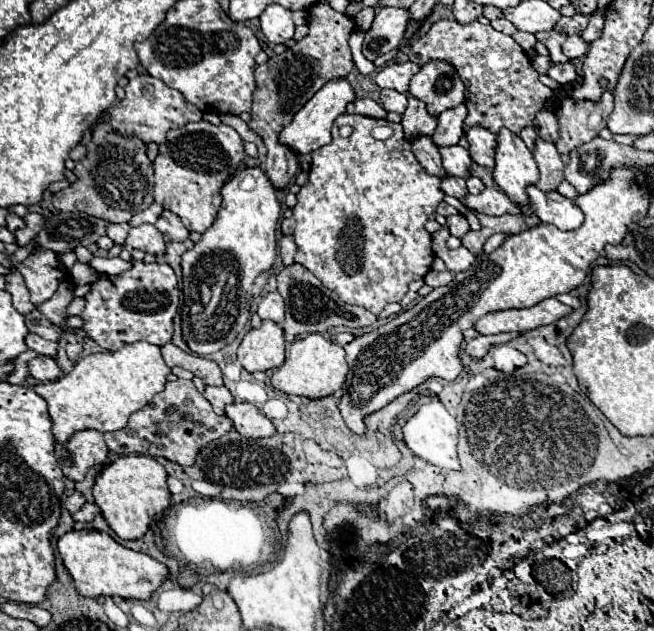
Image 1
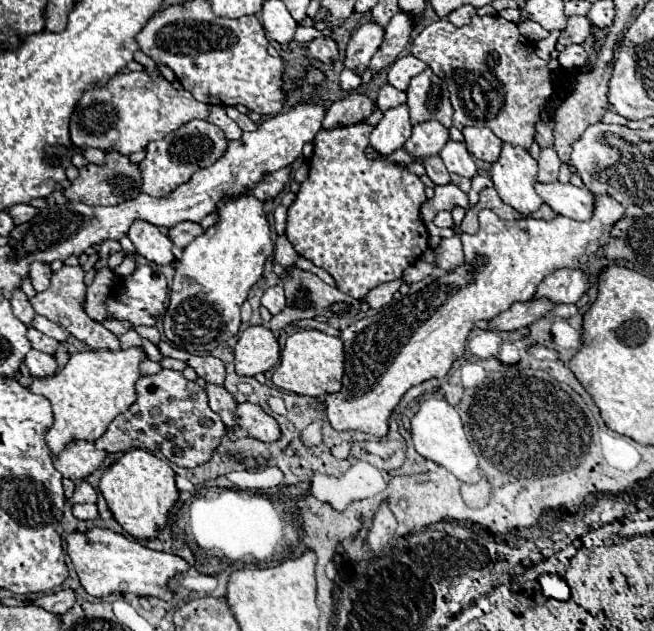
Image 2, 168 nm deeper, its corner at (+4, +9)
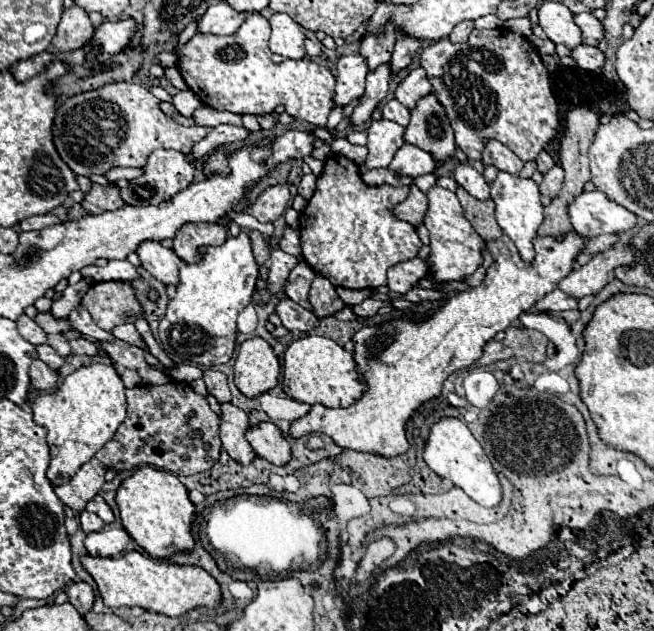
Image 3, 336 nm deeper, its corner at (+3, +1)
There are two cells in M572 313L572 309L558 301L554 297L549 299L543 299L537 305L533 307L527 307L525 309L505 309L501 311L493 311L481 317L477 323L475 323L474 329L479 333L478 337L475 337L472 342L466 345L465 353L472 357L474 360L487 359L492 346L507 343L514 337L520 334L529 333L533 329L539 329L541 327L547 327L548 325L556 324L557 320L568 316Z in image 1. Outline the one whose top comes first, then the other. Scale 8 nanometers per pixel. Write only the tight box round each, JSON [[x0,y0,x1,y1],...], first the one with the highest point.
[[474,297,572,335],[465,333,520,360]]

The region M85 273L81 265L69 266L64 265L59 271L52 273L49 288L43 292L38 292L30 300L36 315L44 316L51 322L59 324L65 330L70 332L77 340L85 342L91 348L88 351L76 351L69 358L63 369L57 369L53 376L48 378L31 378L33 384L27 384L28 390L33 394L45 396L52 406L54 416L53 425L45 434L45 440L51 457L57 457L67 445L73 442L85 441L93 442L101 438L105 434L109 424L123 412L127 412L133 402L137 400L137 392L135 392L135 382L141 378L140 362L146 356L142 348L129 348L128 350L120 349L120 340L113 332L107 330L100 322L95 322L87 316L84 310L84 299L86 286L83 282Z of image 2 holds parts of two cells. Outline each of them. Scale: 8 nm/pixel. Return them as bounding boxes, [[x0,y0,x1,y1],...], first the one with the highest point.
[[30,265,120,350],[27,348,146,457]]

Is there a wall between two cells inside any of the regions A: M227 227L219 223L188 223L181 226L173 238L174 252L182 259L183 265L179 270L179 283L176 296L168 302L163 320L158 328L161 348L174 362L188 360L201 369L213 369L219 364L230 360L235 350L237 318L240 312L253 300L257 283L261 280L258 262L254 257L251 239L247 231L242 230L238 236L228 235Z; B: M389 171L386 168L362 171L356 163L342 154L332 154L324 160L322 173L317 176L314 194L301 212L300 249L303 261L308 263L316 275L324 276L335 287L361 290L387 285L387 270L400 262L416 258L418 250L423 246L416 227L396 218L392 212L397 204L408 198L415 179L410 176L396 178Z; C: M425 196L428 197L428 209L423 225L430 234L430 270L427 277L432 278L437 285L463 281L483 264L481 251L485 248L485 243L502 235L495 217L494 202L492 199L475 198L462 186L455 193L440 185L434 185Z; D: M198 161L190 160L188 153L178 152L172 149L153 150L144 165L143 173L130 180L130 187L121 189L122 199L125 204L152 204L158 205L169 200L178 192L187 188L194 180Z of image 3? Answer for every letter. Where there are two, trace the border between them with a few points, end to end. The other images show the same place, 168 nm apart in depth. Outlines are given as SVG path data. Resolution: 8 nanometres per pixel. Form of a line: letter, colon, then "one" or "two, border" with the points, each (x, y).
A: two, border (228, 235), (218, 245), (203, 246), (198, 251), (200, 256), (195, 261), (183, 263)
B: two, border (362, 171), (359, 175), (371, 185), (389, 183), (396, 186), (410, 186)
C: two, border (455, 193), (465, 219), (485, 242)
D: one

